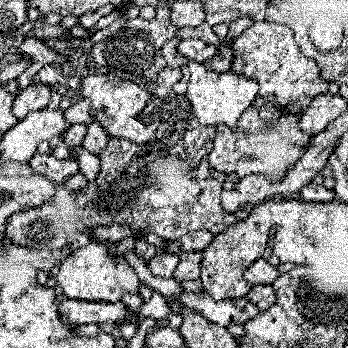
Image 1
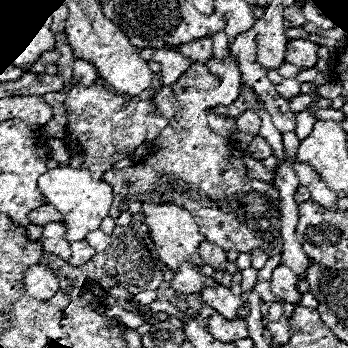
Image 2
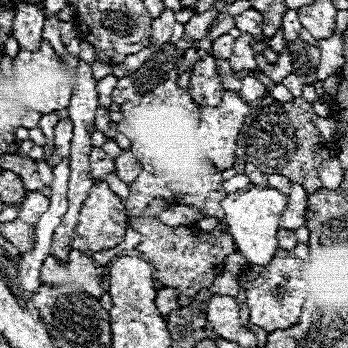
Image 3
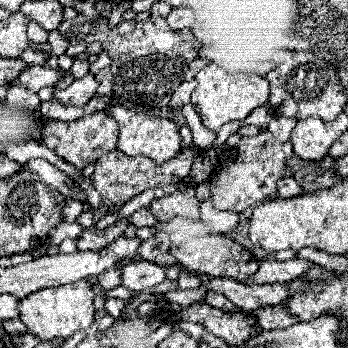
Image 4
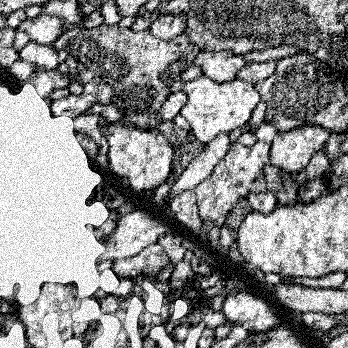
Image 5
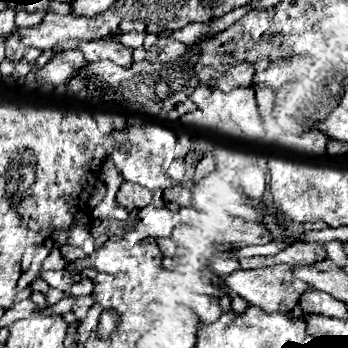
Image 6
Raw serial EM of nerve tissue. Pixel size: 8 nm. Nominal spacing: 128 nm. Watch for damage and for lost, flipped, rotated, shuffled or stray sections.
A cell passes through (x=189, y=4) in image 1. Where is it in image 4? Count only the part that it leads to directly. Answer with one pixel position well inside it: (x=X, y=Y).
(x=181, y=18)

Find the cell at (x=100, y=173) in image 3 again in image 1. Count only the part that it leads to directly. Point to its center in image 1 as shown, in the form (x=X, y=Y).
(x=163, y=266)

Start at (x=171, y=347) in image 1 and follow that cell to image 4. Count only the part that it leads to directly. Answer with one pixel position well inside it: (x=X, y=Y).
(x=178, y=343)

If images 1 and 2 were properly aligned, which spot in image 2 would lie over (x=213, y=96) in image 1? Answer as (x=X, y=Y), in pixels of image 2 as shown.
(x=82, y=199)

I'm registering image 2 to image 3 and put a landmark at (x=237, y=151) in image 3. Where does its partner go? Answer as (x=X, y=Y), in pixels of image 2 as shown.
(x=148, y=220)

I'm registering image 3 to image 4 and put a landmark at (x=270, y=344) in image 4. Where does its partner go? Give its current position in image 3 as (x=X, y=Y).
(x=13, y=285)

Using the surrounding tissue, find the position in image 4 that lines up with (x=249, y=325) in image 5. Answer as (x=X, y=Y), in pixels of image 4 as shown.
(x=236, y=339)

